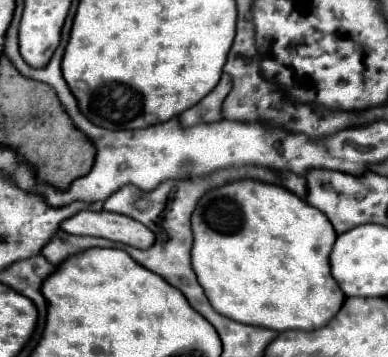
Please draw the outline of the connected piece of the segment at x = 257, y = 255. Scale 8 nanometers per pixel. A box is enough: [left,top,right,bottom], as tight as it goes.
[191,179,345,331]

